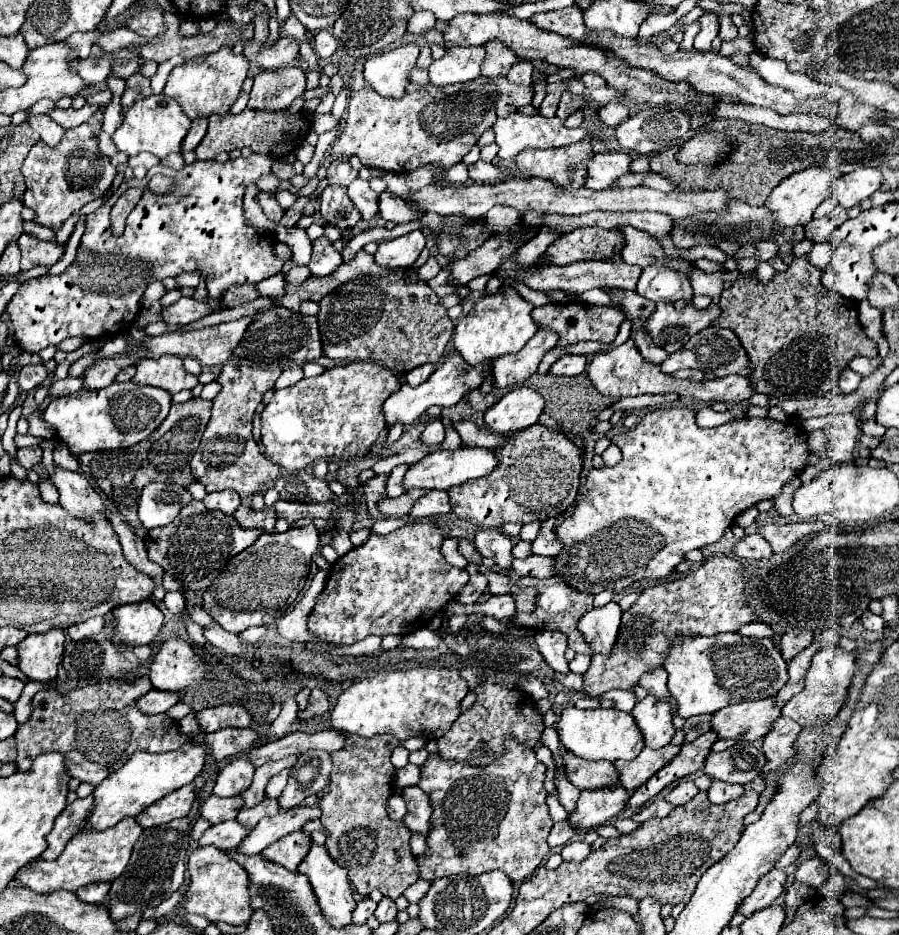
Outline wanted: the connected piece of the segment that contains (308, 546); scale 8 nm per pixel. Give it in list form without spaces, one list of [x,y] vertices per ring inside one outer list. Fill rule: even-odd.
[[[314,524],[290,528],[284,534],[262,534],[252,546],[232,558],[222,574],[204,592],[204,610],[228,632],[240,634],[250,626],[272,624],[298,600],[316,552],[320,552],[320,532]]]

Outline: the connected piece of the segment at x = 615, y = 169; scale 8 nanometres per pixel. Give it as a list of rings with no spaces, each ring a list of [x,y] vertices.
[[[610,152],[610,154],[594,154],[592,160],[588,160],[588,176],[586,176],[586,188],[590,190],[606,190],[612,186],[616,178],[630,172],[632,158],[622,152]]]

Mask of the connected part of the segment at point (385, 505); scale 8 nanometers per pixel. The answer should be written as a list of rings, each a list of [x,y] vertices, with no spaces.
[[[412,490],[412,492],[404,492],[402,496],[398,498],[386,498],[386,500],[380,500],[380,510],[384,516],[390,516],[390,518],[402,518],[404,514],[408,514],[412,510],[412,506],[416,504],[416,500],[420,496],[424,496],[428,492],[424,490]]]

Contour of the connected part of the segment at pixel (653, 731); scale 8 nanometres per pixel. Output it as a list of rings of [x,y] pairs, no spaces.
[[[648,694],[640,702],[636,702],[630,714],[634,716],[648,748],[662,748],[670,744],[674,736],[674,726],[668,702],[662,702]]]

